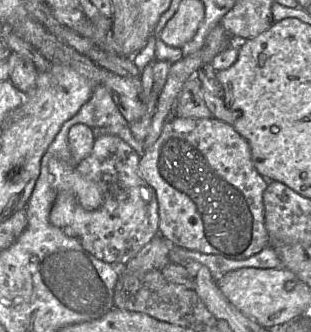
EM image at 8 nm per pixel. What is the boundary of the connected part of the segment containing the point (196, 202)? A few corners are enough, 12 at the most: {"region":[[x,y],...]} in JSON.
{"region":[[175,117],[140,156],[170,245],[270,244],[248,142]]}

